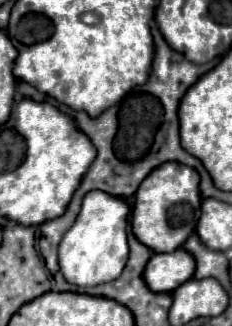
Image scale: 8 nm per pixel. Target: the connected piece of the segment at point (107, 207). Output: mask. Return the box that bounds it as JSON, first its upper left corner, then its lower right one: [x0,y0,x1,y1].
[59,190,129,286]

